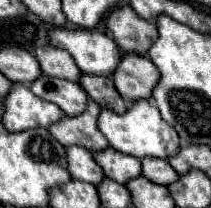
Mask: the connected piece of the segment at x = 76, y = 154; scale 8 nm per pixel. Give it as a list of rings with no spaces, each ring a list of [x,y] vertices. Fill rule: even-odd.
[[[71,145],[71,147],[65,147],[65,153],[67,153],[69,173],[73,179],[87,181],[93,185],[97,185],[103,179],[101,167],[97,167],[97,163],[93,163],[93,155],[87,149]]]

